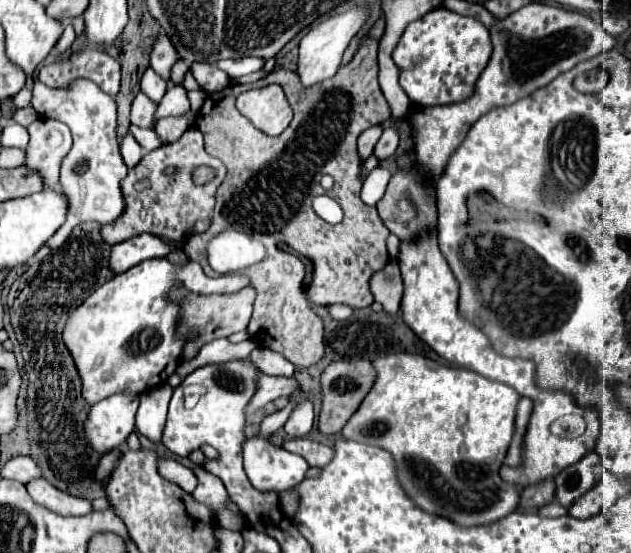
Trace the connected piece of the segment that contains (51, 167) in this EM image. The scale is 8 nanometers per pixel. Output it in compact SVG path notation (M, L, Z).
M37 119L29 125L29 135L31 141L25 149L25 167L41 175L43 189L55 189L61 159L71 147L71 131L61 121Z

